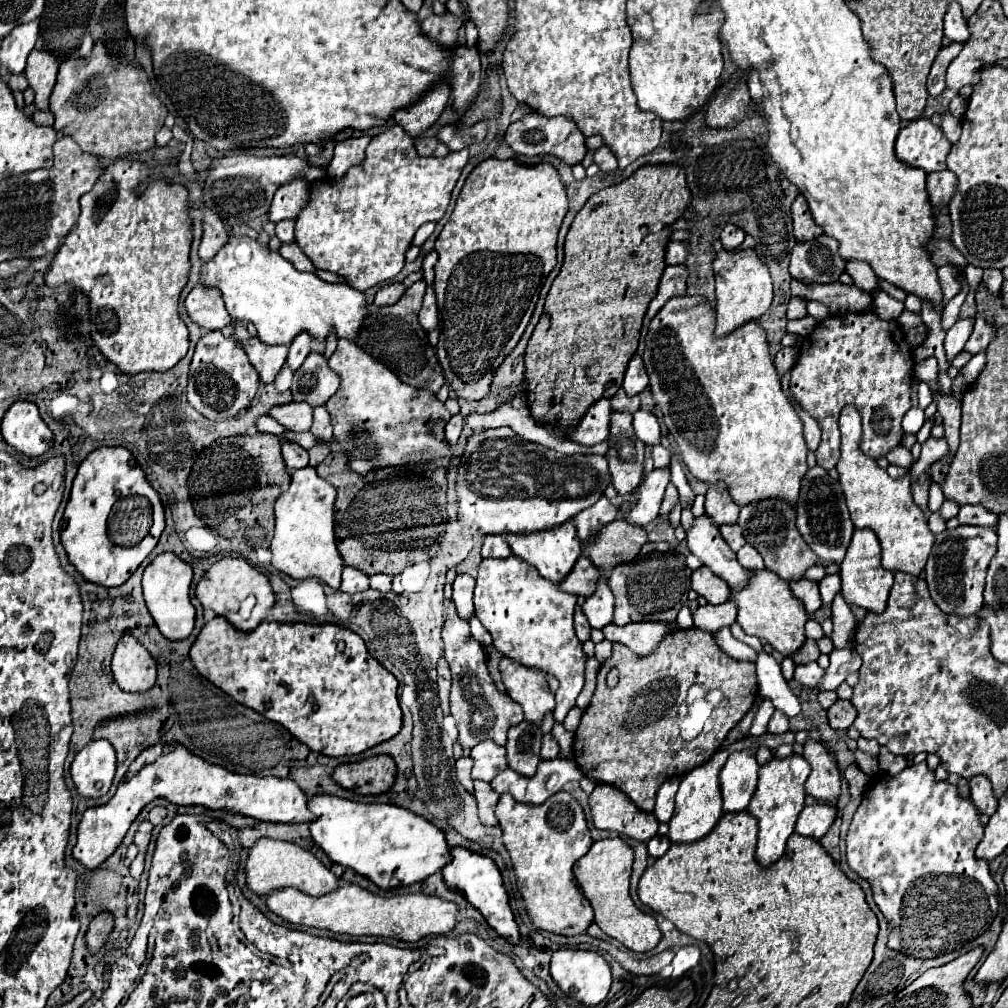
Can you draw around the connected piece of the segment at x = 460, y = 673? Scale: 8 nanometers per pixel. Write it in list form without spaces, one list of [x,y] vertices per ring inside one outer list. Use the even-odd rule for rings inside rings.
[[[455,605],[449,607],[445,619],[443,641],[445,641],[445,659],[453,675],[451,715],[457,721],[457,731],[459,731],[457,741],[461,743],[463,749],[473,749],[483,739],[493,739],[497,745],[505,745],[507,731],[523,721],[523,709],[509,695],[501,693],[493,685],[485,663],[485,649],[471,637],[469,623],[457,615]]]

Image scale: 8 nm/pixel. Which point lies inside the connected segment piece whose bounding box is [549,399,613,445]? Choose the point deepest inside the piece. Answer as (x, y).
(594, 427)

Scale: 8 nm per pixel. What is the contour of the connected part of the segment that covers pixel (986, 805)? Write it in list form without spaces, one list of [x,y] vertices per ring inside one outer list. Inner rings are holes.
[[[979,775],[979,777],[969,779],[969,785],[971,785],[971,801],[977,807],[977,811],[985,815],[993,815],[997,809],[997,799],[993,795],[989,779]]]

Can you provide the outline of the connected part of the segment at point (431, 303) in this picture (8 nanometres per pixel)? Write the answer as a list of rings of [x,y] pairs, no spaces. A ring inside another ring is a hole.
[[[433,285],[427,287],[427,293],[423,297],[423,307],[419,311],[419,323],[425,331],[433,331],[438,328],[439,323],[439,309],[435,303],[435,291]]]

